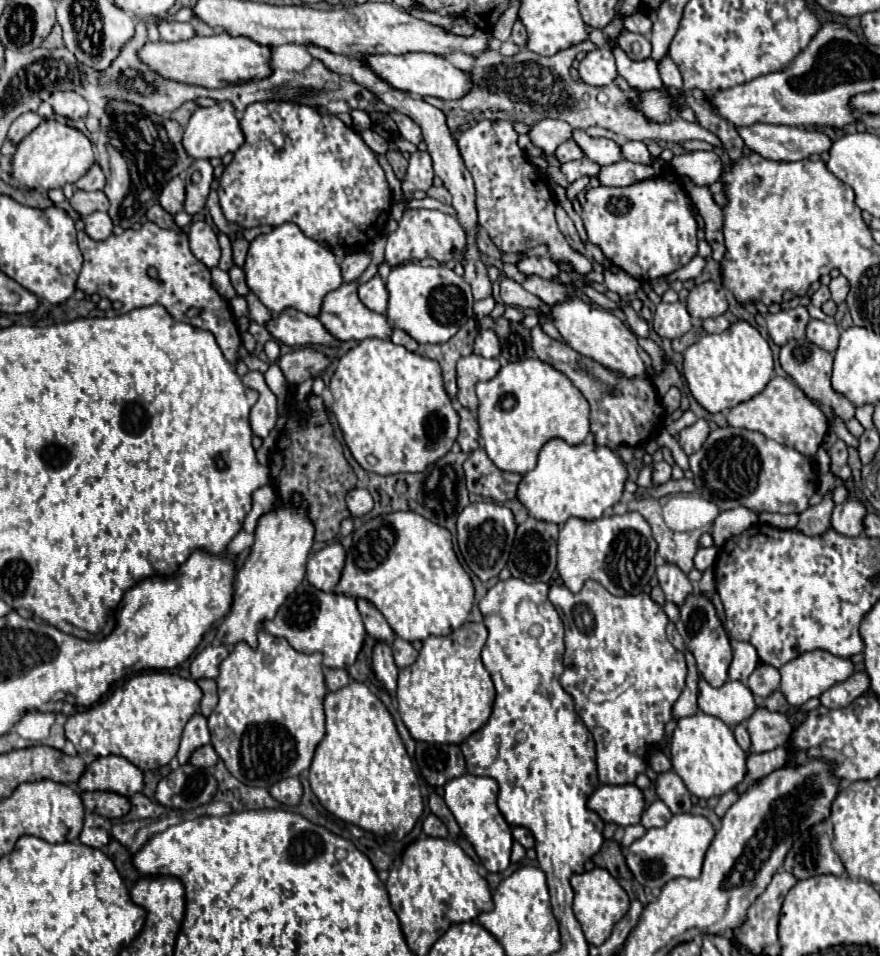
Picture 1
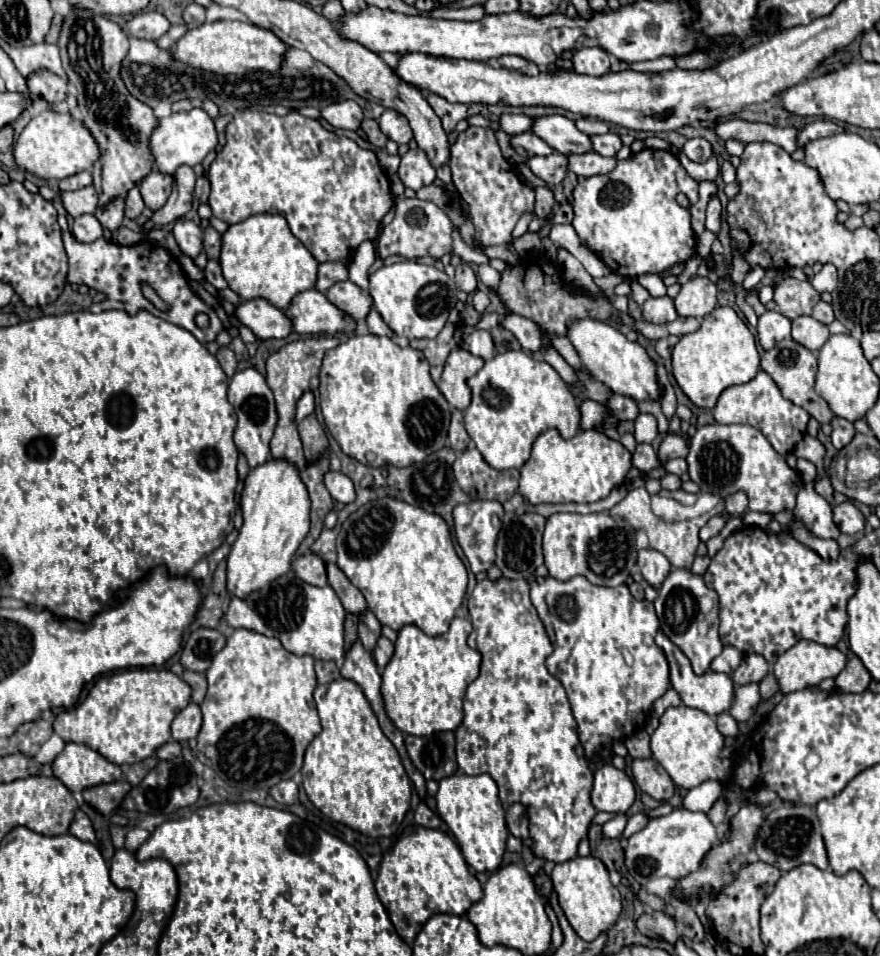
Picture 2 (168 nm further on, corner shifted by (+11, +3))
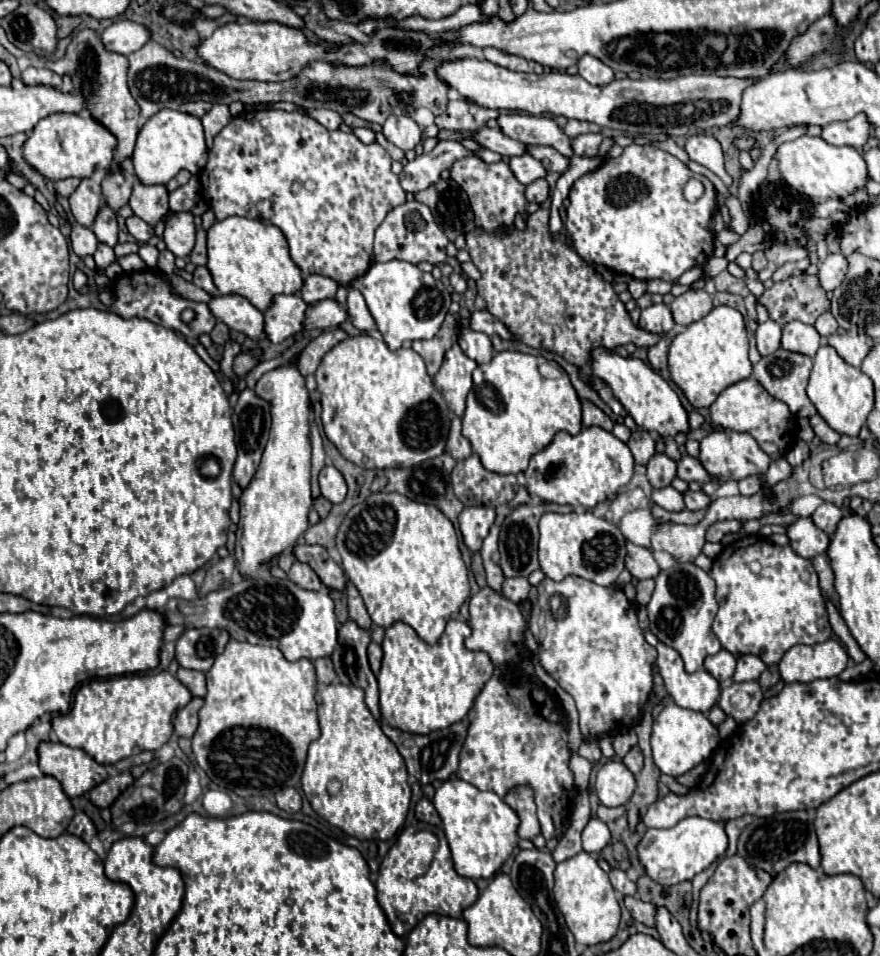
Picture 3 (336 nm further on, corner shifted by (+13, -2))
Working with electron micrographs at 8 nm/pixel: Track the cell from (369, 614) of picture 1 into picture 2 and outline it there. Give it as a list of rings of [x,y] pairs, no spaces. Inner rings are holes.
[[[327,563],[327,577],[329,577],[329,585],[339,595],[345,611],[361,615],[367,609],[365,597],[361,595],[361,591],[345,577],[345,573],[335,563]]]

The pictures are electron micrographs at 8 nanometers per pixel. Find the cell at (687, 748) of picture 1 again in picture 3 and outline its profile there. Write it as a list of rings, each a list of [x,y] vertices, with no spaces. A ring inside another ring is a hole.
[[[667,702],[665,708],[659,712],[659,716],[653,722],[651,732],[651,748],[653,748],[653,760],[657,768],[667,776],[681,776],[689,770],[693,770],[697,764],[701,764],[719,744],[719,732],[709,722],[709,718],[695,710],[685,710],[677,706],[675,702]]]

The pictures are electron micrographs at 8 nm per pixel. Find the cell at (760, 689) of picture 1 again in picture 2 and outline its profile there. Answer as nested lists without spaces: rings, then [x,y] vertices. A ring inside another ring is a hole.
[[[745,655],[745,659],[741,661],[731,679],[737,685],[747,685],[747,683],[759,683],[767,673],[769,665],[761,655]]]

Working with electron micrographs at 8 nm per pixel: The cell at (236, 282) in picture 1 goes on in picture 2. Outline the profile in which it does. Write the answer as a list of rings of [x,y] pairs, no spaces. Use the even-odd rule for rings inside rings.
[[[207,261],[203,273],[205,273],[205,279],[207,279],[215,289],[225,289],[225,287],[227,287],[227,281],[223,279],[223,273],[221,273],[221,267],[219,267],[217,261]]]

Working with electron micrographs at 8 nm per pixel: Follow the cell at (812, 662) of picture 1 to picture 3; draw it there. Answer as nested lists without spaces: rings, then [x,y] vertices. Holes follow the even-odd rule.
[[[827,640],[815,646],[797,644],[785,652],[779,662],[779,674],[783,682],[809,684],[817,678],[839,676],[849,662],[845,648],[837,640]]]

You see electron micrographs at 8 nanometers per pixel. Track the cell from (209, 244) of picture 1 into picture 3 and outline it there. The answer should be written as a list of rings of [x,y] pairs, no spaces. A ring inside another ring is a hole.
[[[179,212],[169,216],[163,240],[167,244],[167,250],[171,250],[179,258],[189,258],[193,246],[195,246],[195,224],[191,212]]]

